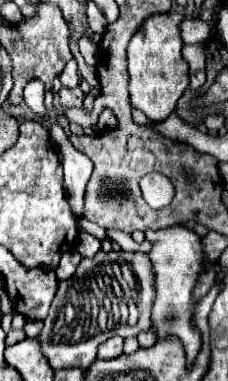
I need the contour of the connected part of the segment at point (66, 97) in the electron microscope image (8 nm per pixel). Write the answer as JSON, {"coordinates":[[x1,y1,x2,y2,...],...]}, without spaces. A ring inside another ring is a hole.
{"coordinates":[[62,87,58,95,60,95,60,105,62,105,64,109,82,107,82,101,84,101,84,97,86,97,80,87,76,87,76,89,66,89,66,87]]}

